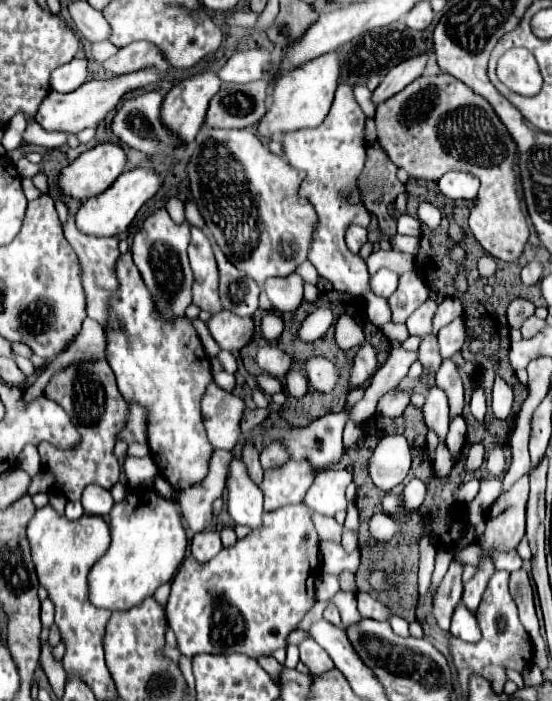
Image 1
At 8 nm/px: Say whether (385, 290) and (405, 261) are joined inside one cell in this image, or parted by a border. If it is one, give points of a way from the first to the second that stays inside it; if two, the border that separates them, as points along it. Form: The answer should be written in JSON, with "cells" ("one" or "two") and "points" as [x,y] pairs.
{"cells":"two","points":[[371,275],[376,274],[376,272],[378,272],[378,270],[381,270],[382,268],[387,268],[399,272],[401,275]]}

